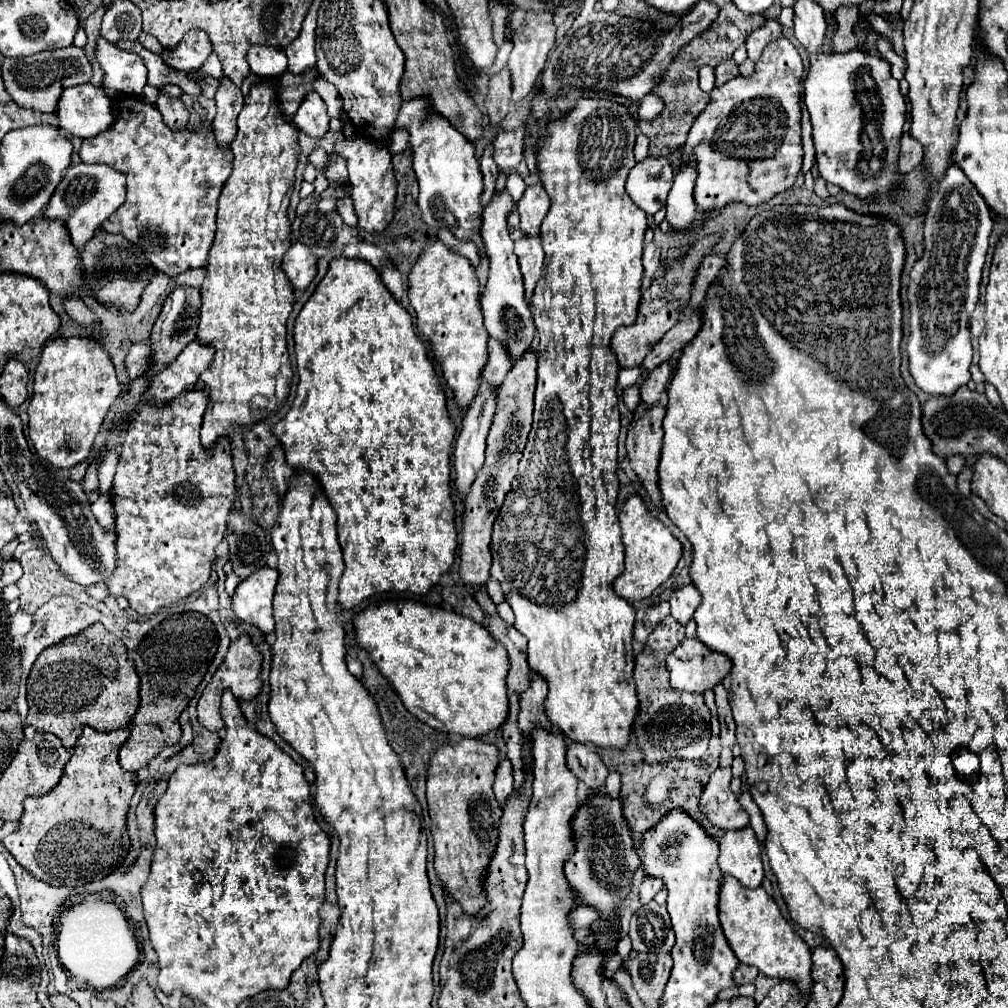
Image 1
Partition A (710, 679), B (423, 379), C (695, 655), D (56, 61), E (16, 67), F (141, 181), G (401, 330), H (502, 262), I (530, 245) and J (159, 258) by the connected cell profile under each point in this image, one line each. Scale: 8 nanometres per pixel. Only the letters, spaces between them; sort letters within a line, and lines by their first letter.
A C
B G
D E
F J
H
I

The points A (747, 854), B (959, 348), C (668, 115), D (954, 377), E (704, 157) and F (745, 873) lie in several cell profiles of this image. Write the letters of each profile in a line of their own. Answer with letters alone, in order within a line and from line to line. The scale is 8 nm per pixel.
A F
B D
C
E

